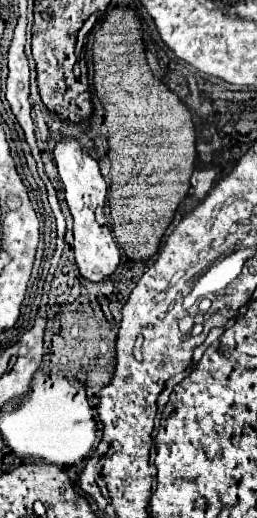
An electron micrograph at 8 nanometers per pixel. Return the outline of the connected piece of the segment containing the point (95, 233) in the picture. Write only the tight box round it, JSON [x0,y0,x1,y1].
[54,140,120,282]

